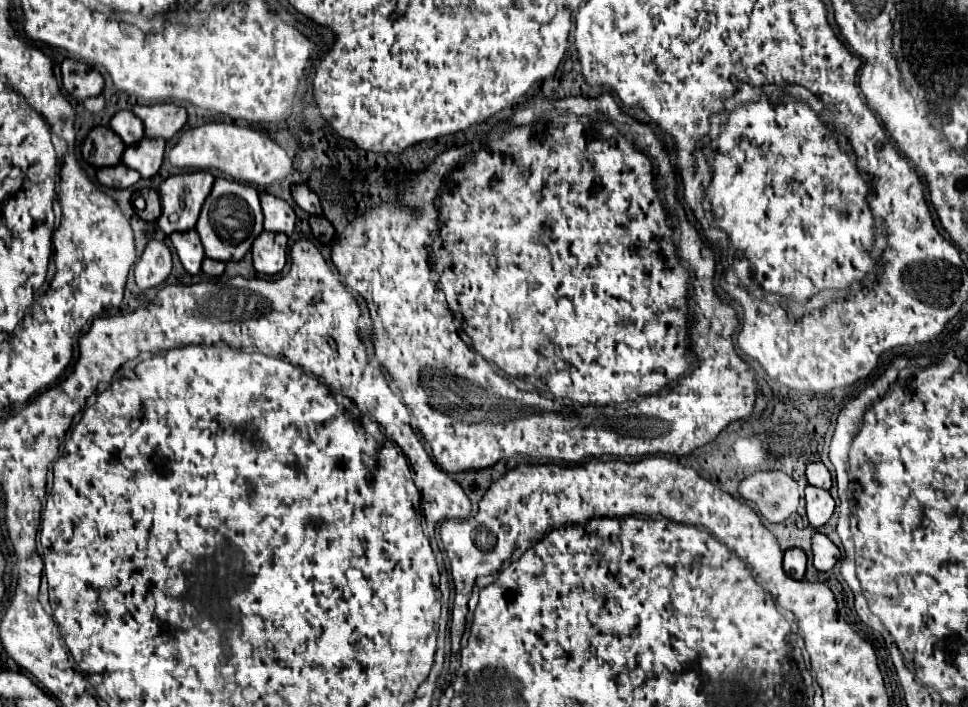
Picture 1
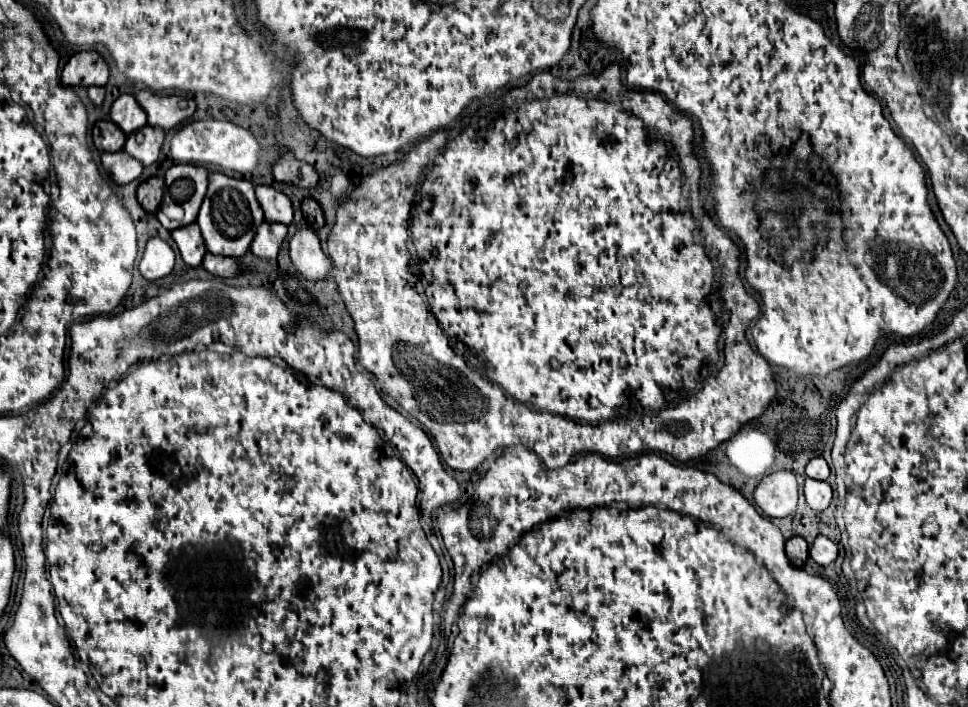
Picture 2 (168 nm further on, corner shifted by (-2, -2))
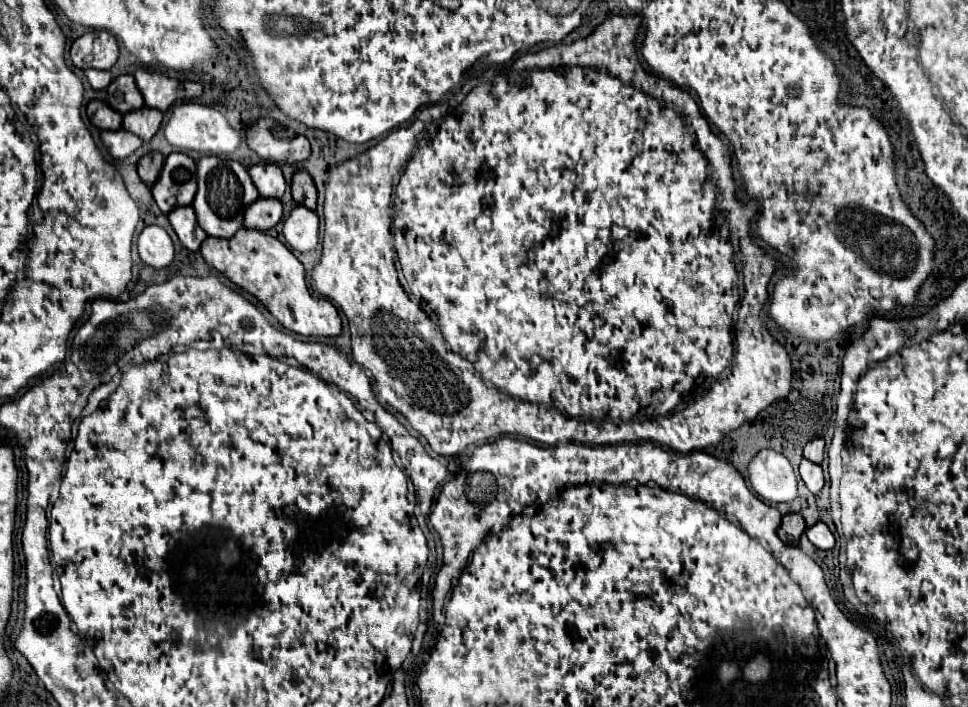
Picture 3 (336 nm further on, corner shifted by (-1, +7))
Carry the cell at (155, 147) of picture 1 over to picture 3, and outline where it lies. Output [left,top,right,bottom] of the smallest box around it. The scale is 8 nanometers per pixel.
[123,107,161,141]

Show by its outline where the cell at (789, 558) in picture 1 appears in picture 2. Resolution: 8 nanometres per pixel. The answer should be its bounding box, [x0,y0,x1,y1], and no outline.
[786,536,808,562]

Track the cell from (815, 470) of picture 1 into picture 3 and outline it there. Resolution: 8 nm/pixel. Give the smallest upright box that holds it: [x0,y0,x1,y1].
[803,439,825,463]

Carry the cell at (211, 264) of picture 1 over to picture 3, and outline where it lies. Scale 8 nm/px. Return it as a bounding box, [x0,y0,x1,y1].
[201,227,341,337]

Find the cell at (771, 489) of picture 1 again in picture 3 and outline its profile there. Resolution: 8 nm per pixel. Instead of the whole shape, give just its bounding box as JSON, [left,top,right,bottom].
[749,449,797,503]

